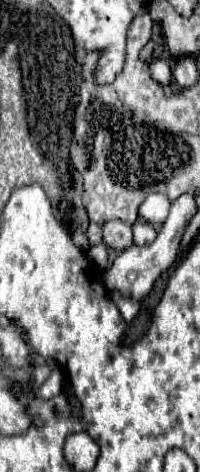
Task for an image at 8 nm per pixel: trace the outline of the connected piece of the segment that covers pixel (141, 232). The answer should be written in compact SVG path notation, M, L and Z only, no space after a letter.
M146 221L134 223L134 243L136 245L148 245L156 239L156 229Z

